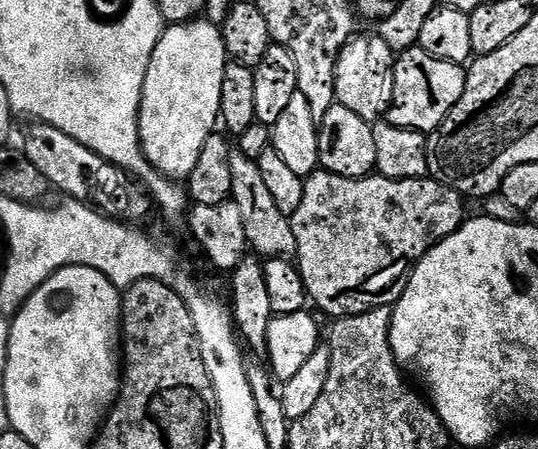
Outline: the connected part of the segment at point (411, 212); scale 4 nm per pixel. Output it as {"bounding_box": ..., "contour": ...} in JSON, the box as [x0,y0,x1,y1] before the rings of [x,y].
{"bounding_box":[292,168,466,319],"contour":[[[320,168],[313,171],[308,178],[305,179],[305,187],[303,188],[303,201],[299,203],[298,210],[293,213],[292,223],[295,232],[295,244],[297,252],[295,255],[295,265],[301,274],[301,279],[305,285],[305,293],[308,301],[313,302],[325,314],[330,314],[330,319],[346,318],[347,316],[355,316],[362,314],[368,310],[374,310],[380,306],[392,307],[403,296],[403,292],[409,287],[408,277],[414,266],[433,249],[437,243],[442,242],[447,236],[451,236],[466,221],[465,214],[466,199],[457,191],[443,183],[435,181],[431,177],[423,178],[382,178],[380,176],[370,176],[368,178],[348,178],[347,176],[339,176],[332,174],[329,170]]]}

